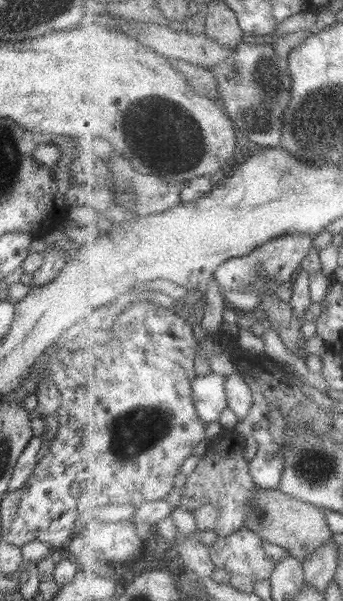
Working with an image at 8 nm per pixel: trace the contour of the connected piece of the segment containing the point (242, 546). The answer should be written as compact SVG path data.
M251 528L218 538L211 546L217 568L230 571L232 576L251 576L260 582L271 580L278 562L268 554L265 540Z

